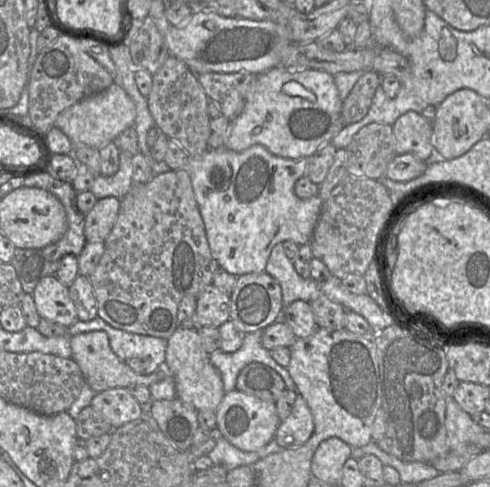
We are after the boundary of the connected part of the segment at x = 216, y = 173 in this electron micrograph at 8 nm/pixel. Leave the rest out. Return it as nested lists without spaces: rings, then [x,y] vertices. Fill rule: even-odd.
[[[253,145],[242,152],[225,148],[208,149],[200,156],[189,157],[187,171],[212,256],[221,270],[235,276],[265,272],[271,251],[276,244],[285,241],[292,241],[298,245],[310,243],[323,200],[316,196],[300,199],[294,193],[296,181],[306,175],[307,158],[282,158],[273,155],[262,145]]]

